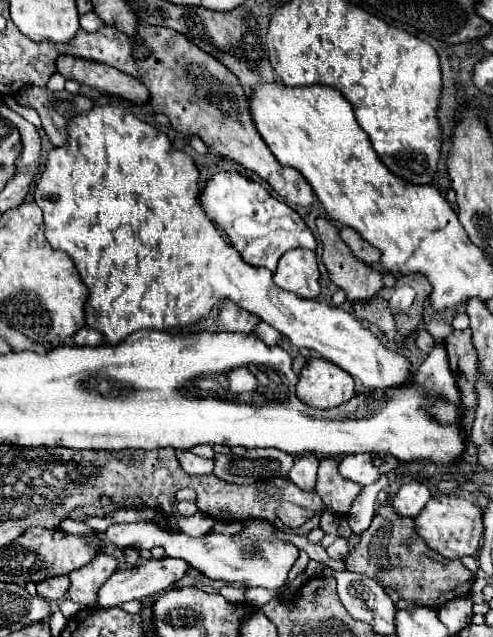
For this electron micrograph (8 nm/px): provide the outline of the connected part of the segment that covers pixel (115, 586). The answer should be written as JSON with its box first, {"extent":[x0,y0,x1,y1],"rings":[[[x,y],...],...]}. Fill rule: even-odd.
{"extent":[99,557,189,609],"rings":[[[171,557],[149,559],[149,561],[145,561],[145,565],[137,565],[137,567],[115,571],[105,581],[105,585],[99,589],[99,607],[103,607],[103,609],[117,607],[119,603],[125,603],[125,601],[143,599],[143,597],[151,597],[155,593],[163,593],[171,585],[175,585],[179,579],[183,579],[187,571],[189,571],[187,561],[183,561],[183,559],[171,559]]]}

